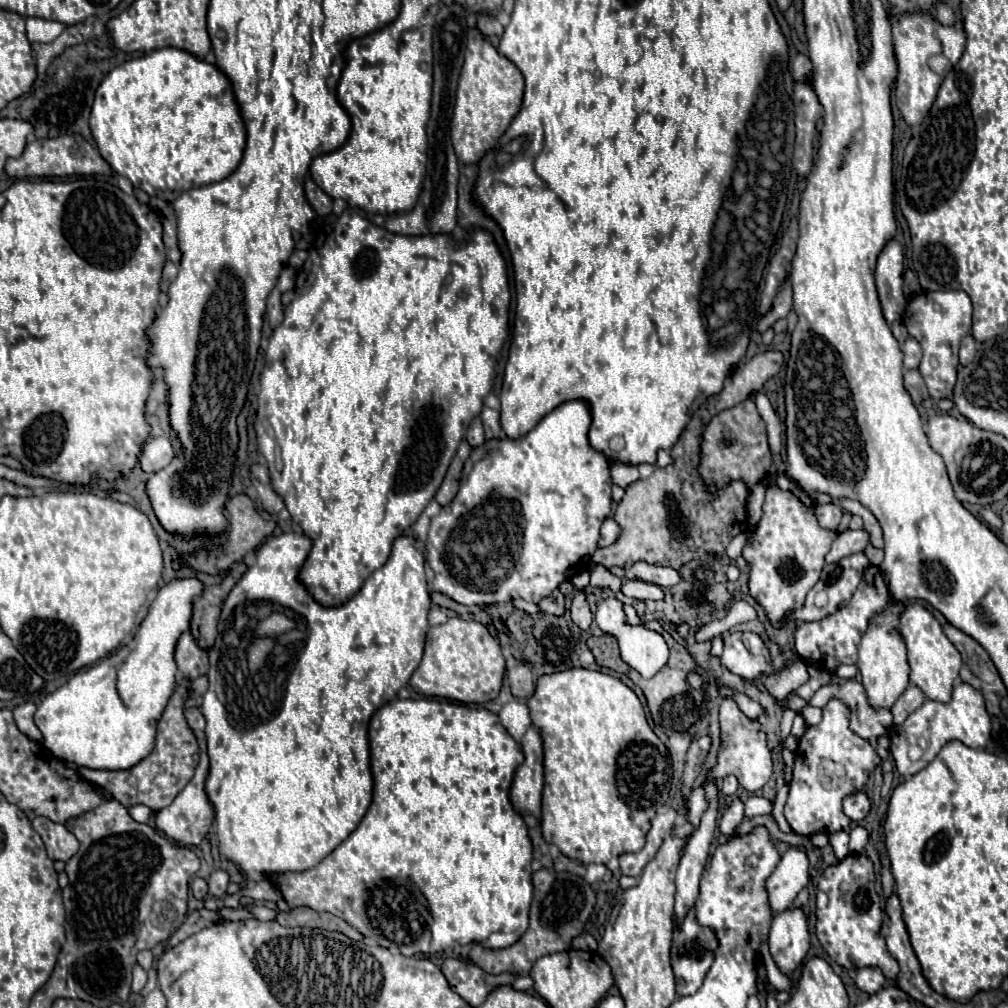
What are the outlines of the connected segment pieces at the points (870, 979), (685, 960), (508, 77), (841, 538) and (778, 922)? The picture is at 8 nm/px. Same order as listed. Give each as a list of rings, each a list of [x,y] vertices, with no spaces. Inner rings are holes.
[[[858,967],[854,971],[854,983],[860,991],[866,993],[876,993],[884,985],[884,975],[880,969],[870,969],[870,967]]]
[[[692,907],[692,911],[688,911],[688,915],[678,921],[674,917],[674,937],[672,937],[672,949],[670,949],[670,959],[672,959],[672,971],[676,977],[676,993],[680,997],[692,995],[700,989],[700,985],[704,983],[704,975],[708,973],[708,969],[712,967],[714,959],[716,959],[716,935],[712,935],[710,927],[704,927],[700,923],[696,923],[696,911]]]
[[[474,27],[468,33],[468,51],[464,59],[464,67],[458,79],[456,105],[452,115],[452,145],[460,161],[476,163],[508,129],[510,121],[520,109],[524,93],[524,77],[518,67],[500,55],[490,41]]]
[[[844,531],[836,537],[836,541],[832,543],[830,553],[826,555],[826,563],[836,563],[836,559],[842,559],[844,555],[854,555],[854,553],[862,553],[866,543],[868,543],[868,533],[866,531]]]
[[[800,909],[774,913],[768,943],[776,967],[786,975],[796,971],[804,963],[810,947],[810,933],[804,913]]]

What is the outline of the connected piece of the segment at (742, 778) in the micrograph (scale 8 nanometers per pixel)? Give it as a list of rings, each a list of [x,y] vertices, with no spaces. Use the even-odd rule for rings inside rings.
[[[724,699],[720,705],[720,727],[722,727],[722,749],[718,753],[716,765],[708,771],[710,779],[722,779],[726,775],[736,775],[738,783],[754,793],[760,791],[772,777],[772,753],[766,743],[766,735],[760,731],[760,723],[748,719],[732,699]]]

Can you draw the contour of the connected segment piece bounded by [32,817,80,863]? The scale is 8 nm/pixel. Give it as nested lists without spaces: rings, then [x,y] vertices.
[[[36,817],[32,821],[32,827],[42,837],[50,859],[66,863],[68,859],[72,859],[72,855],[76,855],[80,843],[64,825],[52,823],[46,817]]]

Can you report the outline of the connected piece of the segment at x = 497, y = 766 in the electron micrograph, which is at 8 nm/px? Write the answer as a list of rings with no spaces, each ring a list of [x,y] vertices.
[[[396,699],[392,703],[386,703],[380,707],[368,727],[370,737],[370,761],[372,761],[372,775],[374,775],[374,799],[356,827],[356,831],[340,843],[322,863],[318,863],[312,869],[300,871],[300,873],[284,873],[280,877],[274,877],[272,883],[282,893],[286,903],[290,907],[310,907],[314,911],[326,911],[340,919],[344,919],[348,925],[356,927],[364,937],[376,941],[382,947],[398,949],[402,955],[412,957],[416,953],[440,953],[454,945],[468,945],[468,943],[480,943],[488,949],[504,949],[516,943],[520,935],[528,929],[528,911],[532,901],[532,841],[528,837],[528,827],[522,819],[522,815],[512,807],[510,801],[510,785],[516,773],[516,767],[524,761],[520,745],[508,735],[508,731],[502,727],[498,715],[490,713],[488,709],[474,709],[470,705],[446,701],[446,699]]]

